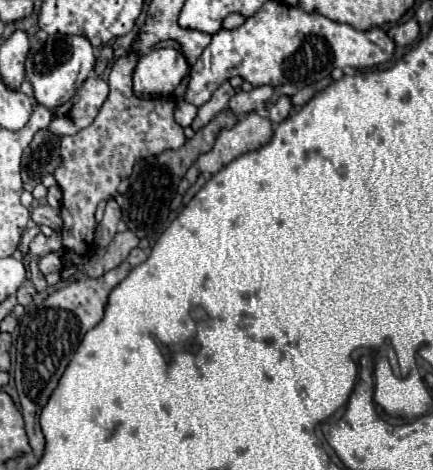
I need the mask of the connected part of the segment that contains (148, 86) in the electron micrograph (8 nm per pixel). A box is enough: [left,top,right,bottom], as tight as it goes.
[133,49,189,97]

